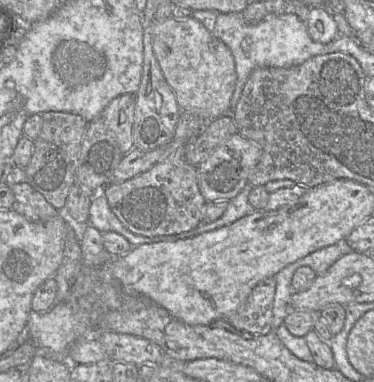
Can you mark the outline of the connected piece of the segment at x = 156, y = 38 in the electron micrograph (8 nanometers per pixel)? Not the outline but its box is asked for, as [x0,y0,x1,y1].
[151,17,237,121]

